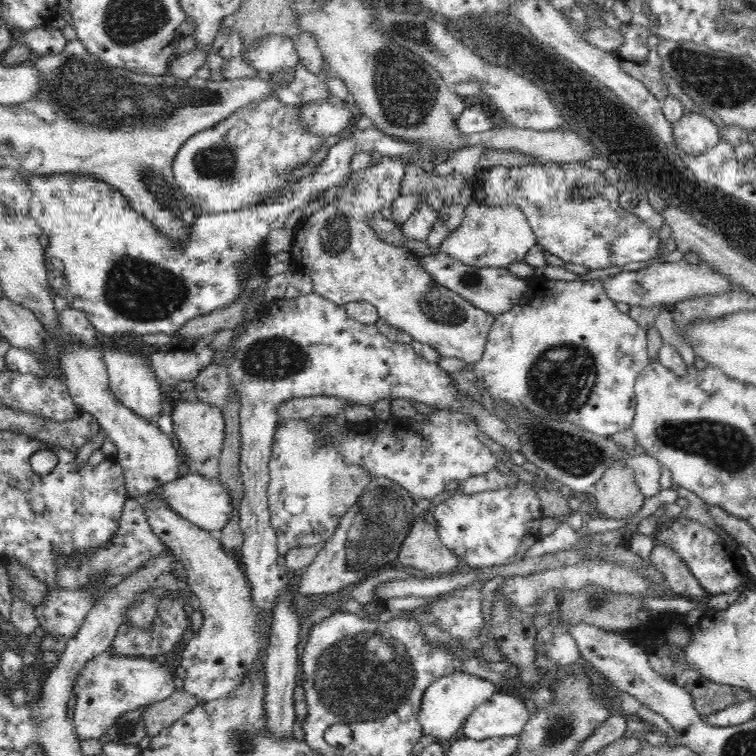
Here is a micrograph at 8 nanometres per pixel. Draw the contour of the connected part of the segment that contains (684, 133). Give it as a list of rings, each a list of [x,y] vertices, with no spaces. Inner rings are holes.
[[[686,112],[673,124],[674,144],[686,154],[701,154],[720,142],[719,128],[705,115]]]

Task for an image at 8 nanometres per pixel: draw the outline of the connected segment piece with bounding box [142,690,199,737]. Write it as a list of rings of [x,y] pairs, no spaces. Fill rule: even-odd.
[[[176,690],[167,699],[152,702],[143,712],[142,722],[148,736],[156,736],[164,728],[172,726],[181,716],[192,712],[198,706],[196,697],[186,694],[184,690]]]

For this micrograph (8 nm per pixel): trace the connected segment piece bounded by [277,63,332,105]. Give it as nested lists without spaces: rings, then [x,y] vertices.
[[[302,63],[294,67],[291,79],[277,92],[282,104],[299,105],[328,98],[331,94],[326,81],[312,74]]]

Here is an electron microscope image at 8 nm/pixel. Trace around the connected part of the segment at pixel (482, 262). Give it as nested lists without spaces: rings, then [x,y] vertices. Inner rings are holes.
[[[476,200],[465,208],[460,226],[448,235],[438,250],[431,250],[425,240],[407,240],[404,236],[404,246],[418,257],[440,252],[468,266],[490,268],[507,267],[513,262],[522,261],[536,244],[532,227],[519,206],[493,206]]]

